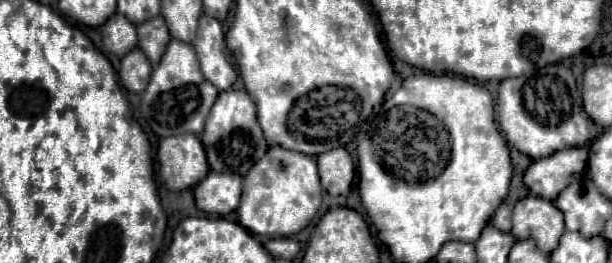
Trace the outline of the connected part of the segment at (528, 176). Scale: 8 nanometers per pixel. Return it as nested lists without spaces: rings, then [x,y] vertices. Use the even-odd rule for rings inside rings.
[[[588,146],[558,150],[548,158],[534,160],[524,172],[524,184],[530,194],[556,200],[566,186],[582,178],[586,170],[586,160]]]

